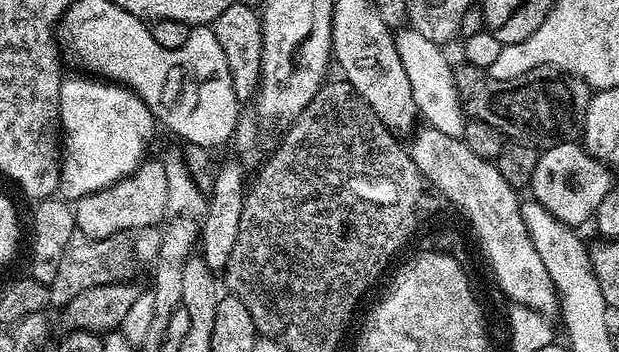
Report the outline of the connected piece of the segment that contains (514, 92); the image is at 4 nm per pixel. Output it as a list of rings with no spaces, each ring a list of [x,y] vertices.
[[[468,66],[462,67],[456,73],[457,80],[457,92],[461,95],[461,103],[465,110],[466,117],[478,120],[479,122],[487,122],[487,126],[496,128],[501,133],[502,137],[512,138],[517,142],[538,142],[542,140],[542,145],[548,146],[551,144],[567,144],[576,141],[581,135],[581,127],[585,121],[585,115],[587,114],[587,106],[589,105],[589,97],[591,95],[591,89],[584,80],[578,78],[578,76],[570,76],[566,73],[559,72],[555,68],[536,68],[531,70],[527,74],[523,74],[519,78],[507,78],[506,80],[490,80],[487,78],[486,73],[479,68],[471,68]]]

